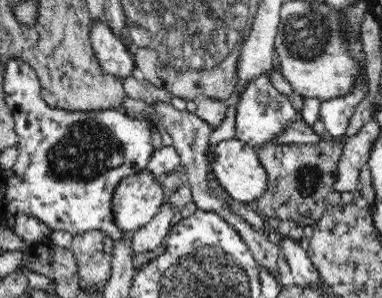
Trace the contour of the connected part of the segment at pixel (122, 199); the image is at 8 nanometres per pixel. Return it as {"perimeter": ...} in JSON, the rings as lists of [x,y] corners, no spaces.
{"perimeter":[[[148,168],[146,171],[126,176],[118,184],[118,188],[114,191],[112,199],[114,222],[116,226],[123,230],[124,234],[133,233],[140,230],[144,224],[148,224],[158,212],[158,209],[165,203],[167,193],[161,186],[161,178],[156,178],[154,173],[150,173]]]}

